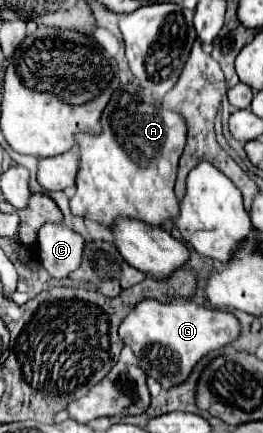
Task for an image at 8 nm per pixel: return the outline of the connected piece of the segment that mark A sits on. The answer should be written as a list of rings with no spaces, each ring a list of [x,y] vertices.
[[[118,87],[102,113],[100,135],[78,135],[80,171],[76,177],[76,195],[70,199],[72,213],[82,219],[92,219],[112,229],[118,217],[138,219],[148,225],[162,227],[178,215],[178,199],[174,195],[174,181],[178,159],[186,143],[186,125],[180,115],[162,109],[152,97],[146,97],[140,87]]]

